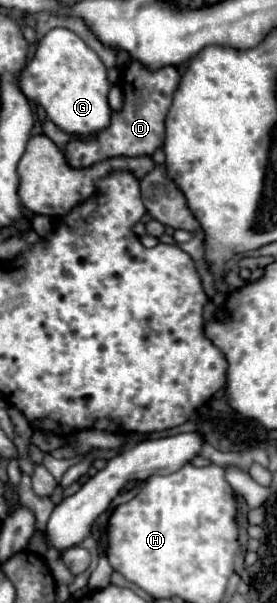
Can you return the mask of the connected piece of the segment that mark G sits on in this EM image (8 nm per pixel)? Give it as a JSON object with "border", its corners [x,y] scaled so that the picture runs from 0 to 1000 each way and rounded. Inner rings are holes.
{"border":[[[199,45],[148,61],[119,98],[69,121],[61,141],[112,171],[148,174],[170,194],[249,224],[329,227],[401,204],[379,108],[329,78],[235,45]]]}

